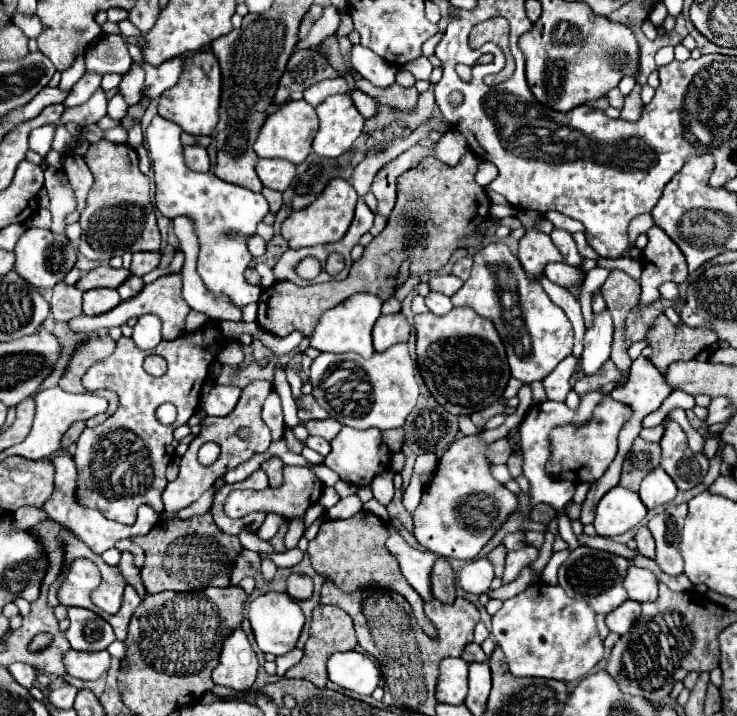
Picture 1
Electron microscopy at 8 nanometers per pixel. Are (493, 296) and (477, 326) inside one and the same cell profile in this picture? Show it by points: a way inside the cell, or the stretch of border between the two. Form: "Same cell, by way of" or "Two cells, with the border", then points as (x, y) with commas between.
Two cells, with the border (454, 306), (470, 307), (477, 315), (486, 317), (495, 324), (495, 329), (499, 332), (505, 346), (511, 378)

